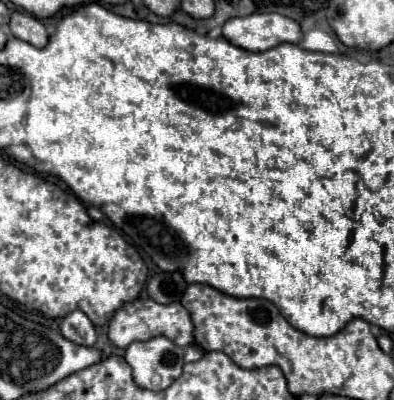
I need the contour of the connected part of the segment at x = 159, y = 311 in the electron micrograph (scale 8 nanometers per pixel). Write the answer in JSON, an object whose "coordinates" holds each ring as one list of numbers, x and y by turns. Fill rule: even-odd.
{"coordinates":[[140,299,140,301,130,301,126,303,110,321,110,329,108,329,108,339,116,345,116,347,126,347,132,341,146,341,150,337,158,337,164,335,170,341,174,341,180,347,186,347,192,343,192,321,190,315,186,313,186,309,180,303,174,305,158,305,152,299]]}

